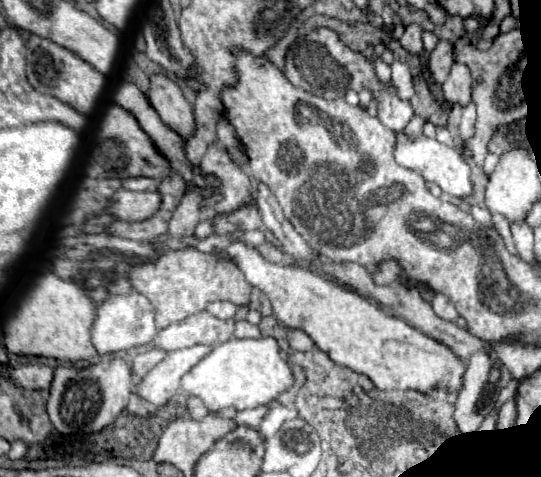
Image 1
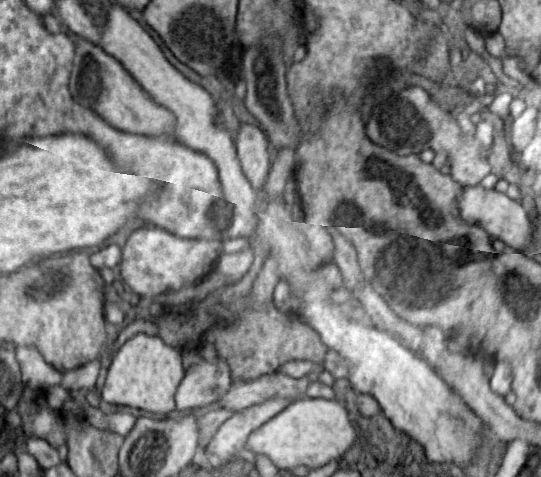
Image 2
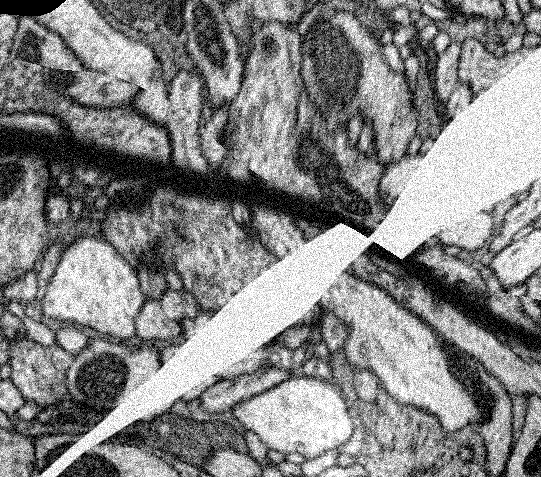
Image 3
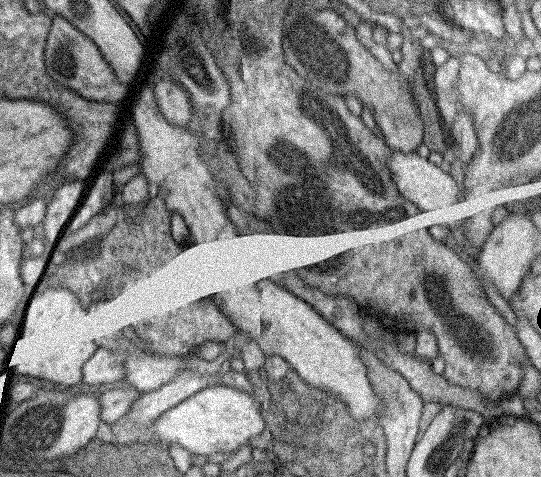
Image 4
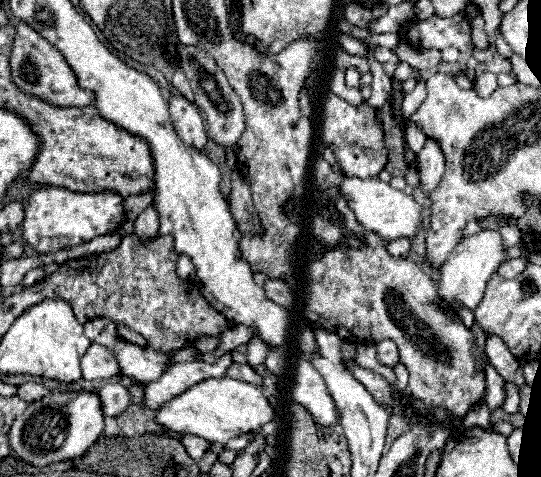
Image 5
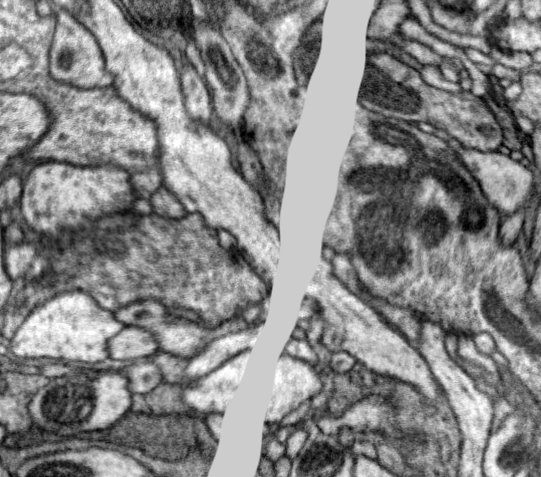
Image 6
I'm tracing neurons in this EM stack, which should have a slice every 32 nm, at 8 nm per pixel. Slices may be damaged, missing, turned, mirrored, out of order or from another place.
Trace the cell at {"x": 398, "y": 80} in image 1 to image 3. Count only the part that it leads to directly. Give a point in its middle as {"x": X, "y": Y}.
{"x": 412, "y": 65}

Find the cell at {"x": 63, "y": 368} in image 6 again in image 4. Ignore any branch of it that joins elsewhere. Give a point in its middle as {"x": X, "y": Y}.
{"x": 21, "y": 392}

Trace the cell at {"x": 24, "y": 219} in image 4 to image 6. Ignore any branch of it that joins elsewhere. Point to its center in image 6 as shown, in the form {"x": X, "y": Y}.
{"x": 6, "y": 194}

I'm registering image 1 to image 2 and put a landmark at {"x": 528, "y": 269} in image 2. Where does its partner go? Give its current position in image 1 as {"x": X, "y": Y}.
{"x": 437, "y": 208}

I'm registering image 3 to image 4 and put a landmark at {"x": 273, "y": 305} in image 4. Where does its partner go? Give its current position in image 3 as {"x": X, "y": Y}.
{"x": 352, "y": 297}

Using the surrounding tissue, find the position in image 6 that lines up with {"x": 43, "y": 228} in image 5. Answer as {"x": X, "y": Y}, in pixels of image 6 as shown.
{"x": 40, "y": 204}

